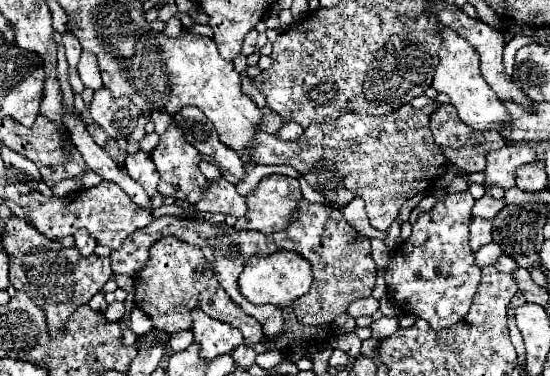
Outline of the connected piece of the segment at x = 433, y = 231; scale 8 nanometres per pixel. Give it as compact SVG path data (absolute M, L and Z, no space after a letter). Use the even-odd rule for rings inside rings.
M469 190L449 194L443 200L437 200L429 212L419 214L417 222L413 224L413 234L393 250L393 258L385 270L385 284L389 296L405 312L411 312L417 318L427 320L433 330L441 330L457 324L469 312L471 298L481 282L481 270L477 268L473 250L469 248L469 220L471 220L473 204L475 198L469 194Z

